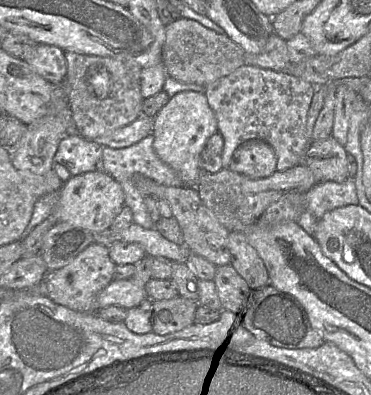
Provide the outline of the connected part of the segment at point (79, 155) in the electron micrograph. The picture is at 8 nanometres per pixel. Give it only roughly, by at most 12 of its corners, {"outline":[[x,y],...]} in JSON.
{"outline":[[78,133],[60,142],[54,162],[72,176],[100,169],[103,147]]}

